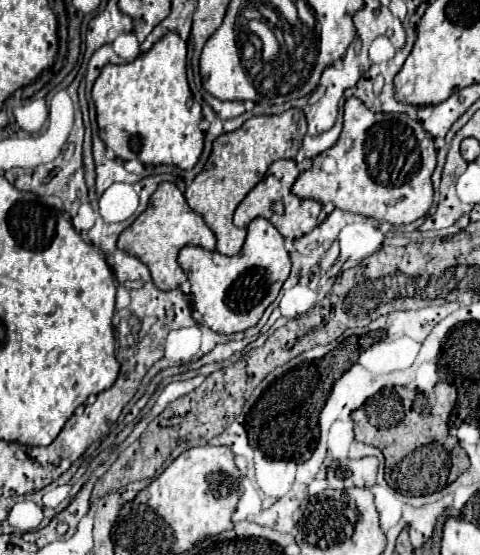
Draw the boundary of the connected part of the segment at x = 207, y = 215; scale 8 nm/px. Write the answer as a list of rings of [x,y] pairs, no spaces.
[[[300,108],[286,110],[276,116],[254,116],[246,120],[238,130],[222,134],[214,140],[212,154],[204,170],[192,180],[184,196],[188,206],[200,214],[206,226],[216,234],[216,252],[224,256],[234,256],[240,252],[246,230],[232,224],[232,214],[236,206],[246,198],[246,194],[264,178],[268,166],[280,158],[294,158],[302,146],[306,134],[306,118]]]

